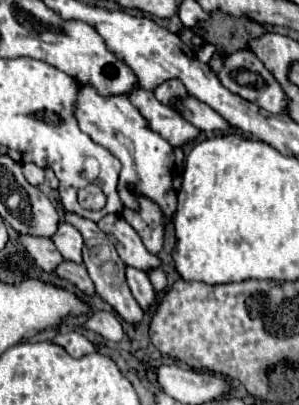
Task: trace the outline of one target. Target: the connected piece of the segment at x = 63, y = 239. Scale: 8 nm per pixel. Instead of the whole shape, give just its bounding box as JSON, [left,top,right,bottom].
[53,221,83,263]

